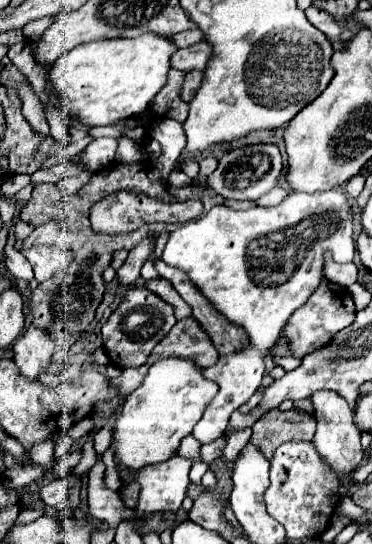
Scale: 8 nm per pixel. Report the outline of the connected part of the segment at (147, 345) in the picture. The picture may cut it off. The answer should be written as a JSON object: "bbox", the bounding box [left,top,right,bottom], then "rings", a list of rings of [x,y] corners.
{"bbox":[101,286,177,370],"rings":[[[143,286],[127,290],[123,302],[117,306],[117,310],[109,316],[109,320],[101,328],[103,348],[109,356],[109,362],[121,370],[141,366],[151,354],[151,350],[161,342],[161,338],[167,336],[171,326],[175,326],[175,322],[177,320],[173,308],[157,294],[149,292]]]}

